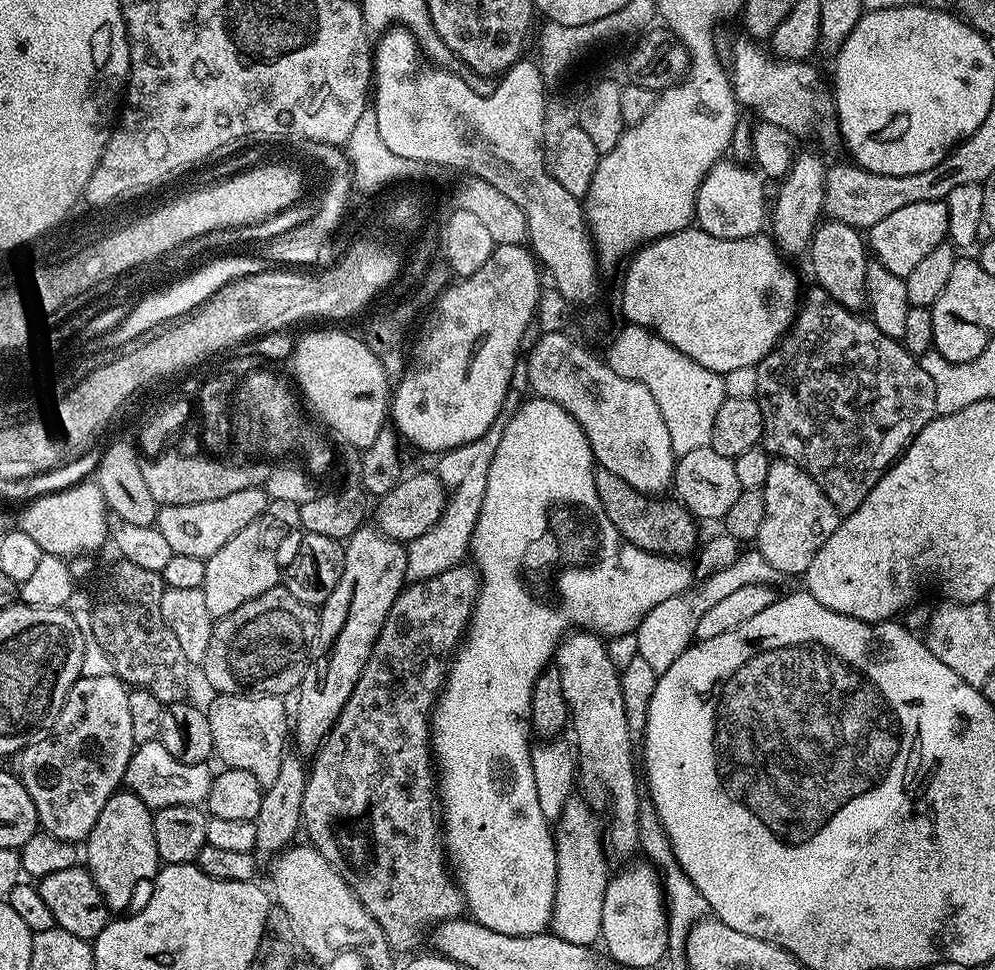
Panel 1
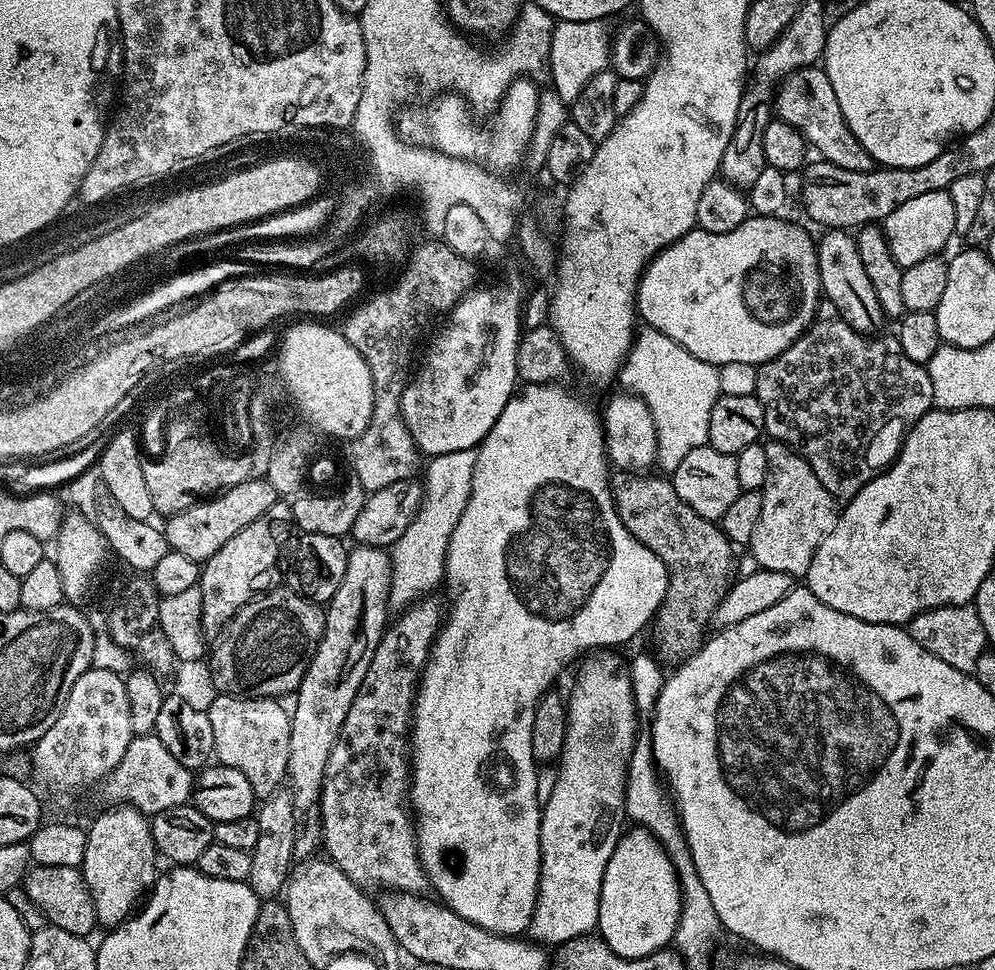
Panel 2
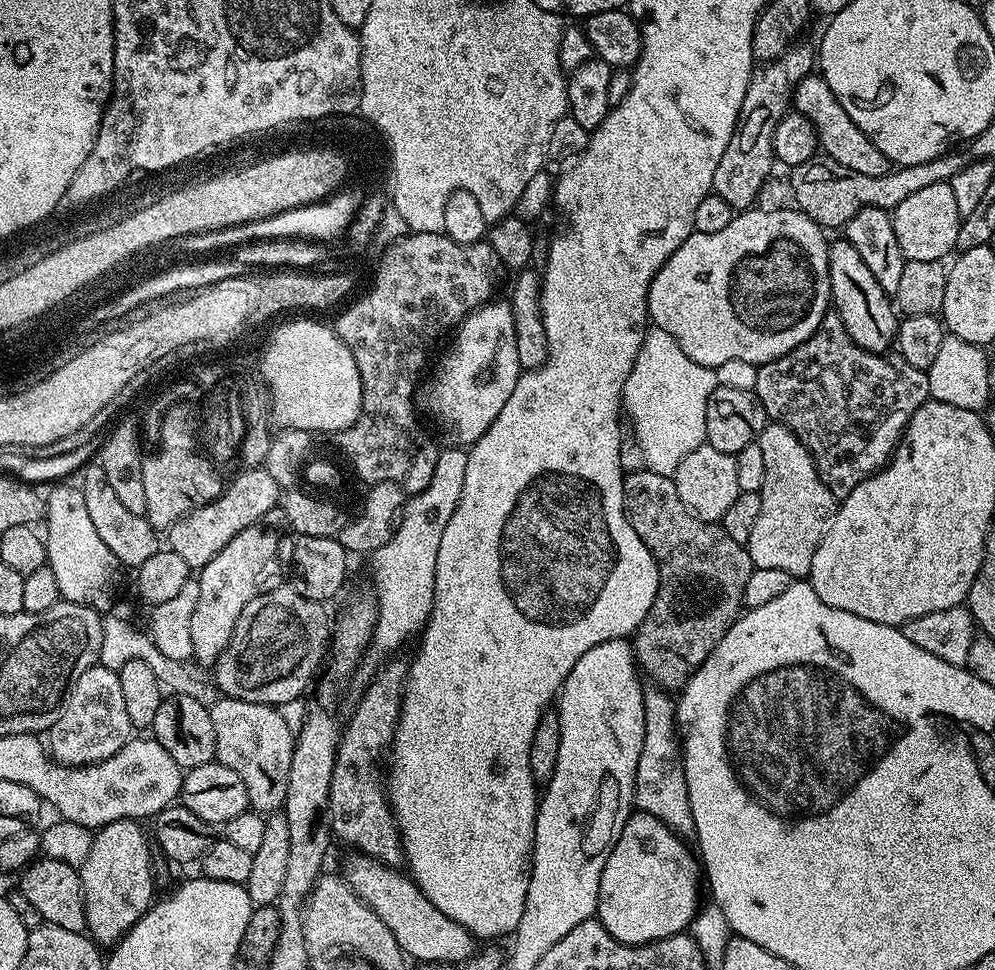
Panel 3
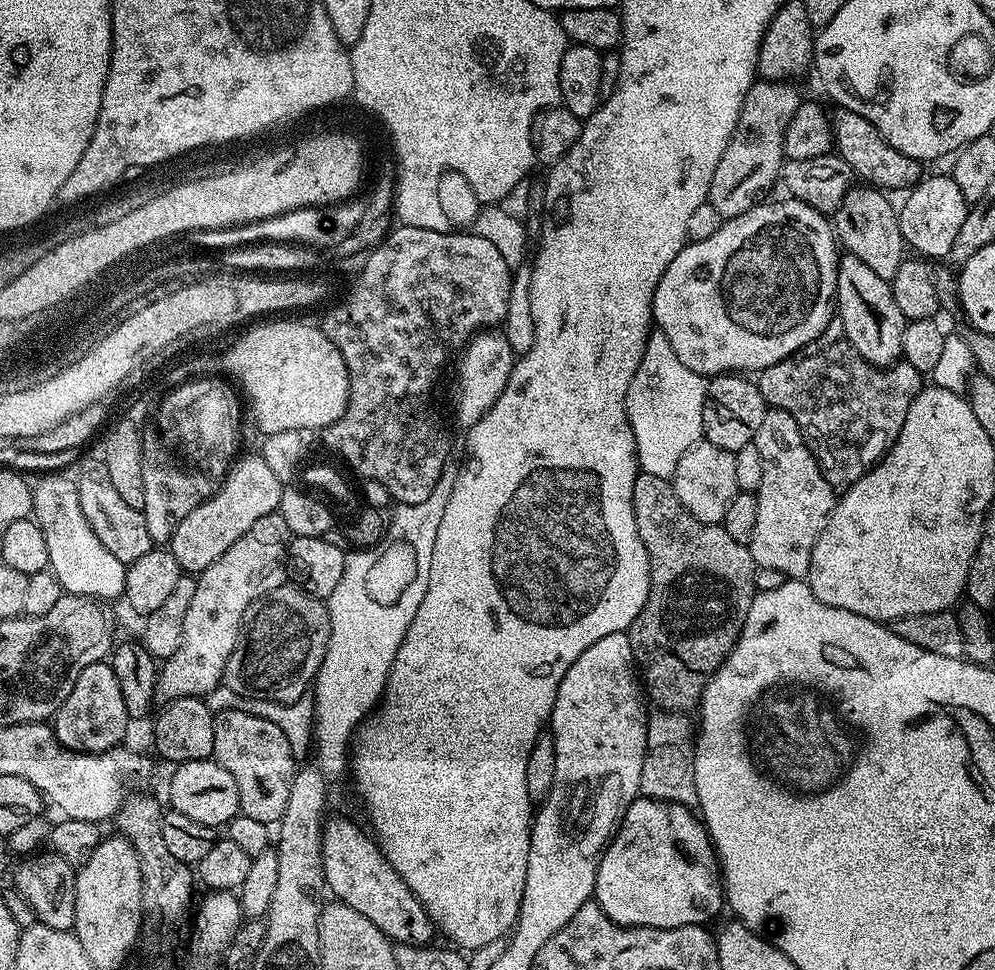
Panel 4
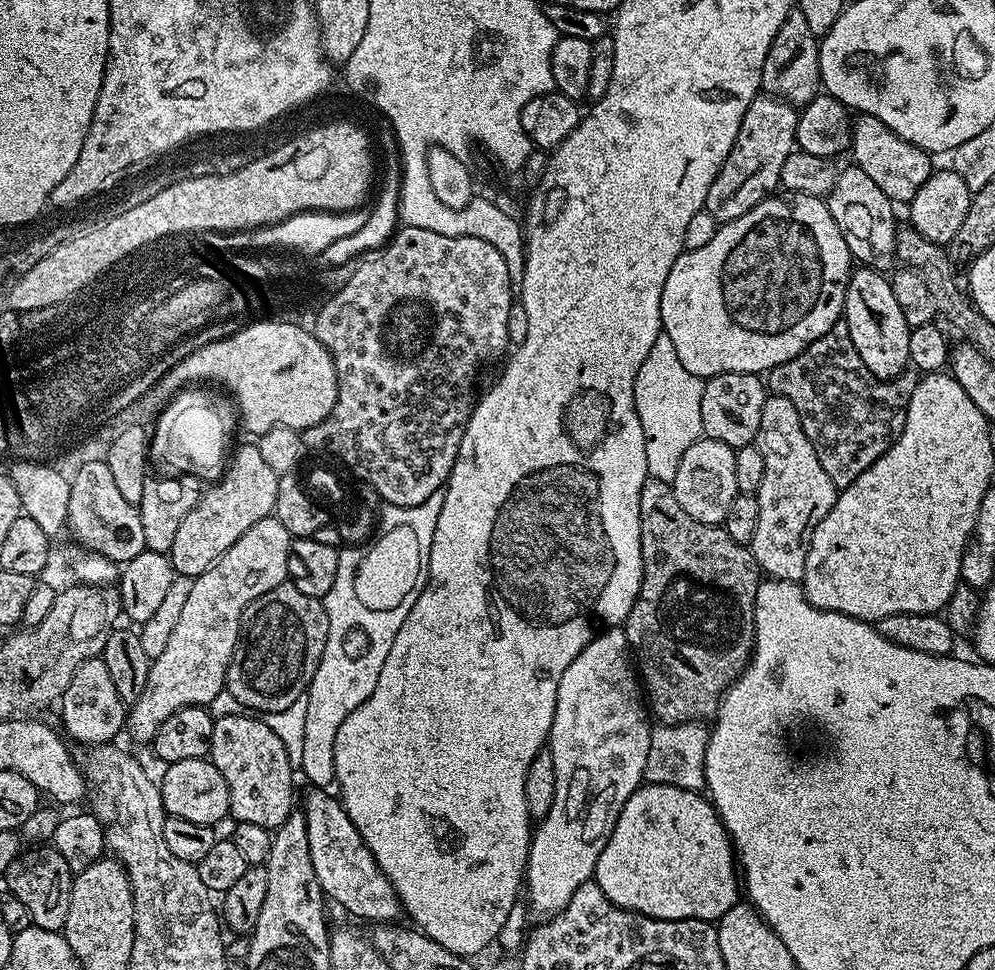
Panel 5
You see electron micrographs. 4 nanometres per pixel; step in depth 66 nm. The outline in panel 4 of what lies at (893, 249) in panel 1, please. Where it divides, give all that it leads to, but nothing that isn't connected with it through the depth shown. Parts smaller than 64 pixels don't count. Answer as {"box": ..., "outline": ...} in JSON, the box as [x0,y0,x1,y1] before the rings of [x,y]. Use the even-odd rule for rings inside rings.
{"box":[899,175,970,257],"outline":[[[952,175],[927,176],[905,195],[909,196],[905,198],[904,205],[899,205],[900,233],[905,245],[911,251],[913,248],[917,257],[951,257],[954,252],[954,238],[958,238],[958,230],[962,227],[962,222],[966,222],[970,205],[966,198],[962,198],[962,190],[958,190],[958,182],[954,182]]]}

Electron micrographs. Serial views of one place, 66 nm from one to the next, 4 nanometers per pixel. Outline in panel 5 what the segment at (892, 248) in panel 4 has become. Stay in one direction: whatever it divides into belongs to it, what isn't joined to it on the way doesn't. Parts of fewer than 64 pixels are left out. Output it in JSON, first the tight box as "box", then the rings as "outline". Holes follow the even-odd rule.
{"box":[826,166,896,270],"outline":[[[849,166],[839,169],[834,186],[828,191],[826,203],[830,218],[838,226],[853,261],[857,265],[877,270],[888,270],[896,260],[896,212],[894,202],[867,176],[866,170]]]}

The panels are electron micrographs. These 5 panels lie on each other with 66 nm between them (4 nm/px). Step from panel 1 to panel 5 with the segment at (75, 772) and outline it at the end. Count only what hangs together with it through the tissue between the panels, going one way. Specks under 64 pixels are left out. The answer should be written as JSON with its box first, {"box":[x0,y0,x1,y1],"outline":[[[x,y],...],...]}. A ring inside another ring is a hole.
{"box":[58,658,126,746],"outline":[[[103,658],[82,662],[82,666],[74,670],[70,686],[66,686],[58,701],[59,708],[60,716],[64,719],[63,731],[69,737],[72,735],[80,746],[111,744],[117,739],[116,735],[126,728],[126,705],[122,698],[118,698],[118,690],[114,690],[114,681],[110,679],[110,670],[106,670]]]}

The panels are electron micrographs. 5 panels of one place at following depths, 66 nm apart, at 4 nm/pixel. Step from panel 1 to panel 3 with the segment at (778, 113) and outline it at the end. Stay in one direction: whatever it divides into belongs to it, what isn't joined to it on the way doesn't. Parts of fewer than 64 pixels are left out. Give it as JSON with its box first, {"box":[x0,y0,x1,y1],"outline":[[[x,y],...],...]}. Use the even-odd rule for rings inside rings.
{"box":[792,74,890,176],"outline":[[[813,74],[802,78],[802,82],[798,82],[795,94],[792,95],[792,103],[795,111],[802,113],[814,126],[823,155],[829,156],[834,162],[842,162],[846,170],[854,170],[858,174],[885,176],[890,171],[890,162],[886,154],[882,154],[882,150],[878,150],[878,146],[874,146],[874,142],[870,142],[870,138],[862,134],[862,130],[858,130],[854,118],[850,118],[850,114],[842,110],[842,102],[836,100],[834,90],[830,90],[823,76]]]}

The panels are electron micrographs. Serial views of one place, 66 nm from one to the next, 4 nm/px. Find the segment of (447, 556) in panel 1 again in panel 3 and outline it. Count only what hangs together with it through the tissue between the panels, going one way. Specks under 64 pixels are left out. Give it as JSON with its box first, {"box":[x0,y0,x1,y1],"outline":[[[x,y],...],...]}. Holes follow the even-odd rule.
{"box":[371,446,468,654],"outline":[[[448,446],[452,448],[443,449],[438,451],[438,462],[434,470],[434,478],[430,478],[430,486],[426,486],[426,490],[415,493],[404,505],[404,517],[400,520],[398,530],[394,534],[394,538],[390,538],[390,542],[386,542],[386,546],[382,546],[371,557],[372,560],[372,580],[376,583],[376,596],[374,595],[374,603],[376,606],[376,628],[372,631],[373,649],[377,648],[380,652],[392,652],[388,654],[396,654],[400,647],[407,642],[408,639],[415,637],[417,633],[423,629],[424,624],[428,621],[428,615],[432,609],[434,602],[434,565],[438,562],[438,546],[442,542],[442,530],[446,530],[446,522],[450,522],[450,514],[454,514],[454,506],[458,506],[458,498],[462,496],[462,481],[466,478],[466,462],[468,461],[468,453],[463,447]]]}

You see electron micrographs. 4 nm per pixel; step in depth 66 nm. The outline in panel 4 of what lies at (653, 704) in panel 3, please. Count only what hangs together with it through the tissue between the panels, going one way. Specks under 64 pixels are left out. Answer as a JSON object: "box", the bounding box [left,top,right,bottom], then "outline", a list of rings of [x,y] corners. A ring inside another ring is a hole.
{"box":[640,711,697,807],"outline":[[[653,711],[648,717],[647,750],[640,777],[640,793],[652,800],[697,807],[694,777],[695,729],[688,716],[680,712]]]}

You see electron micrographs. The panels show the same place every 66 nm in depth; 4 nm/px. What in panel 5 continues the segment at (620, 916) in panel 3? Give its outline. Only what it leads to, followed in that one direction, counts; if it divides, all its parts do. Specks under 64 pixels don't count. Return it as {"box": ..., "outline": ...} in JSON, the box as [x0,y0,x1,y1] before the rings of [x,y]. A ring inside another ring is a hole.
{"box":[595,783,742,922],"outline":[[[641,783],[640,787],[626,798],[626,806],[618,814],[618,822],[614,822],[614,830],[608,835],[606,846],[596,863],[595,884],[600,887],[602,894],[614,902],[614,906],[625,908],[631,912],[637,912],[650,918],[659,920],[707,920],[709,922],[718,922],[726,910],[730,910],[735,904],[741,903],[742,884],[738,879],[738,861],[735,851],[732,847],[732,839],[728,837],[728,831],[724,829],[724,824],[716,812],[716,807],[707,795],[699,791],[691,792],[690,789],[680,789],[678,786]]]}

